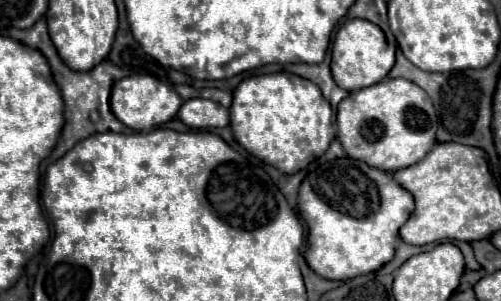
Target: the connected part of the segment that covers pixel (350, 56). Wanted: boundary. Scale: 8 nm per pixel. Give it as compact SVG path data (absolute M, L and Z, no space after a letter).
M349 19L335 33L330 69L335 83L341 89L357 91L357 89L365 89L367 85L375 85L381 79L385 79L395 64L395 55L396 46L387 42L381 27L377 27L375 23L367 19Z

